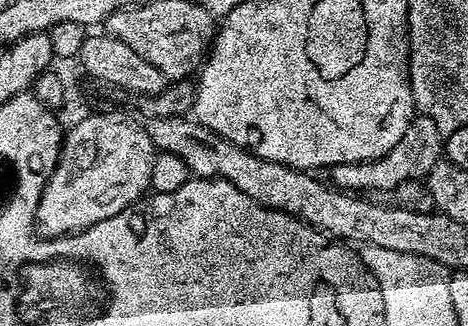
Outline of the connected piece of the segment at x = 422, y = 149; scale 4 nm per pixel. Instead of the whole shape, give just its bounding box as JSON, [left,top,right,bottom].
[331,114,443,193]

